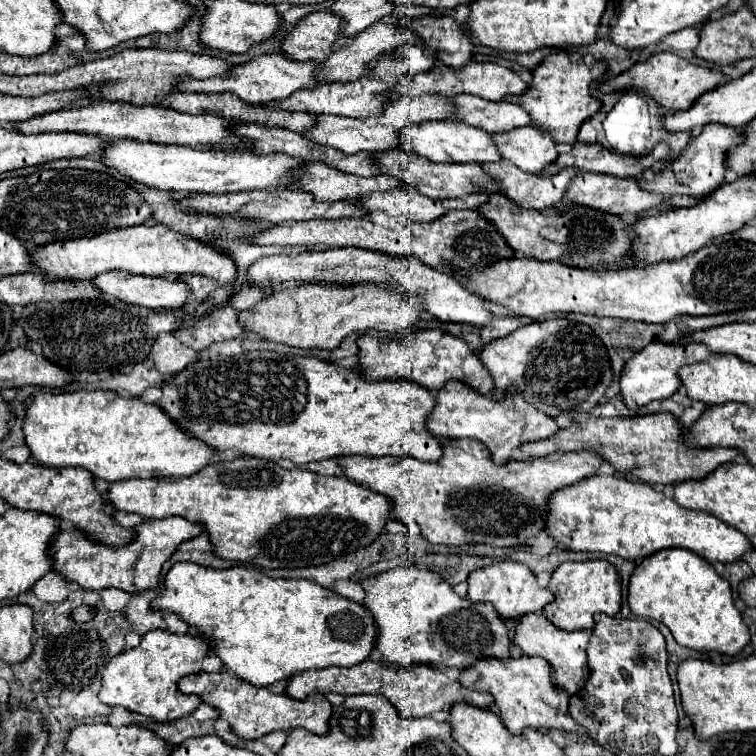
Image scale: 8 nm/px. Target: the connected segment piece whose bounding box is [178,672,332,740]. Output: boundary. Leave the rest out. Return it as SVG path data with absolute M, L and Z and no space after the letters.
M230 672L218 674L190 674L178 682L178 690L182 694L196 694L202 702L214 706L220 712L220 718L228 720L234 734L242 740L258 740L274 730L290 732L294 728L306 728L312 734L326 734L328 732L328 718L332 714L332 704L322 694L312 694L306 700L292 700L286 694L274 694L268 688L256 688L248 682L238 680Z

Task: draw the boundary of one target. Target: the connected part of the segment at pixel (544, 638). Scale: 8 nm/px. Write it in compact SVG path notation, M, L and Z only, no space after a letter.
M524 614L520 616L516 630L514 630L514 642L522 648L528 656L540 656L544 658L552 668L552 682L568 692L570 696L576 694L586 678L588 678L588 664L586 664L586 646L592 636L592 630L576 630L576 632L562 632L554 624L550 624L542 614Z

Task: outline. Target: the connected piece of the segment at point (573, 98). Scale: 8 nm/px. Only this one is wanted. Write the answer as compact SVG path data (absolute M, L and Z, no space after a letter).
M554 52L532 70L532 82L528 90L522 96L516 96L514 102L520 104L530 114L532 126L548 132L556 144L574 144L580 124L590 116L594 116L602 106L596 98L590 96L588 86L604 72L606 72L604 62L594 64L584 64L582 60L572 62L568 52Z

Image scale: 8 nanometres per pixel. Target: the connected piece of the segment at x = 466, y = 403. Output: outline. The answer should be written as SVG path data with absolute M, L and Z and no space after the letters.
M450 380L436 392L436 404L426 420L426 430L438 440L476 438L488 448L496 464L504 464L508 462L512 450L516 450L518 446L532 440L544 440L556 434L560 428L550 416L538 412L532 404L524 402L524 398L520 396L492 400L482 394L476 394L474 390L468 390L468 386L464 386L462 382Z

